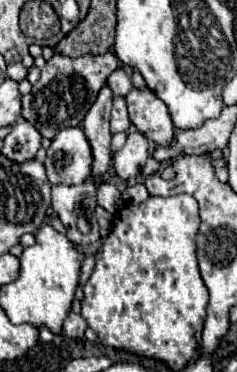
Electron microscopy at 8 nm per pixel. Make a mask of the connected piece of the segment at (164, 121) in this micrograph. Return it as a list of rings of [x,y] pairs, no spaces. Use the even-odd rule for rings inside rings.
[[[149,88],[131,90],[125,96],[125,102],[129,108],[129,120],[139,132],[143,132],[157,146],[169,146],[173,142],[175,126],[169,118],[165,102],[161,102],[155,92]]]

